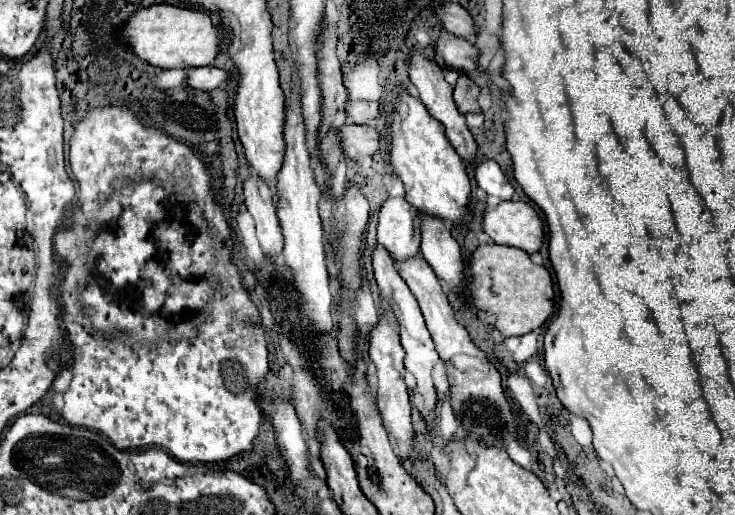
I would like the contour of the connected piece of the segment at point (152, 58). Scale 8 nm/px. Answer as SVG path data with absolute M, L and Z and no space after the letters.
M152 5L136 11L128 23L122 27L122 41L126 41L132 51L154 67L174 69L174 67L198 67L190 69L188 85L200 91L212 91L230 79L230 73L214 67L214 59L220 51L222 35L220 27L214 25L208 11L198 11L190 7L176 5Z

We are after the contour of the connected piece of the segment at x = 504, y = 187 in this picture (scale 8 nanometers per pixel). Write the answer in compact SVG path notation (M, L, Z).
M484 161L476 167L476 181L488 195L498 199L512 199L514 195L514 187L508 183L500 165L494 161Z

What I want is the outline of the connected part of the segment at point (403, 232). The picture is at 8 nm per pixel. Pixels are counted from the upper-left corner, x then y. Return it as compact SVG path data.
M404 197L386 199L378 219L378 243L394 261L404 261L420 253L420 235L416 231L420 217Z

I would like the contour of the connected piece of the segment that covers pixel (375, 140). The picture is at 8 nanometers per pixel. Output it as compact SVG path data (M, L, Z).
M344 125L340 129L340 139L346 155L350 159L358 155L376 155L380 151L380 133L374 127L364 125Z

